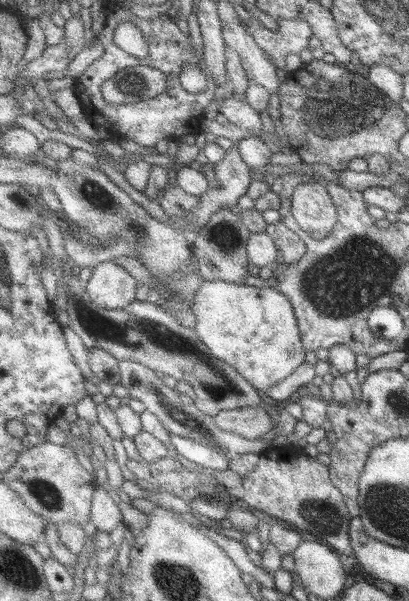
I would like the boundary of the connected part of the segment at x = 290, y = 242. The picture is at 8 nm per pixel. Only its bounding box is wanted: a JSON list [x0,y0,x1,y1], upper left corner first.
[266,220,306,265]

